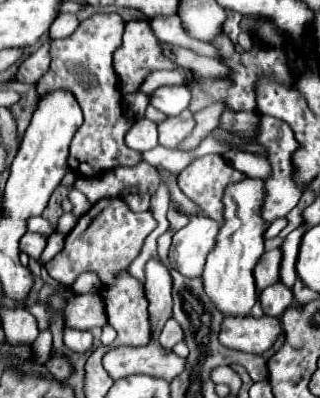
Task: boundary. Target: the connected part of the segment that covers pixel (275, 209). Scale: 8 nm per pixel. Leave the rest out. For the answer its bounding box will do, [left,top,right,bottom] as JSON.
[256,116,302,224]

